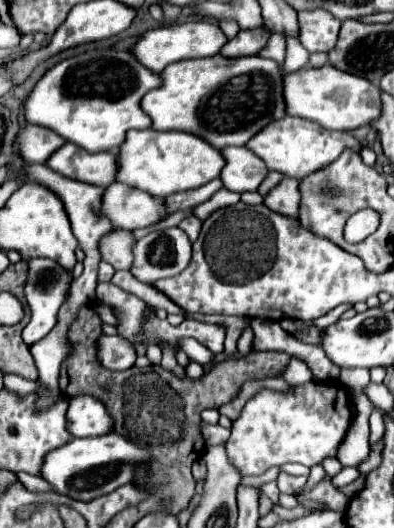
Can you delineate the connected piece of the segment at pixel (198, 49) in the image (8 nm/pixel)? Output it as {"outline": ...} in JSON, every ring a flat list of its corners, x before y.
{"outline":[[191,20,185,24,171,24,163,28,155,28,143,34,143,38,135,44,133,54,137,60,147,66,153,72,163,72,165,66,185,60,185,58,205,58,205,56,215,56,221,52,221,48,227,44,227,36,221,32,217,24,211,24,207,20]]}

